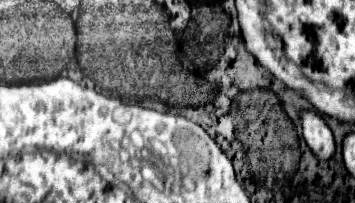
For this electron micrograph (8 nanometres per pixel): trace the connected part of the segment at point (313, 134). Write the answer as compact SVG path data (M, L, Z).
M302 112L302 132L304 140L318 160L330 160L336 152L334 136L326 126L324 118L316 112Z

